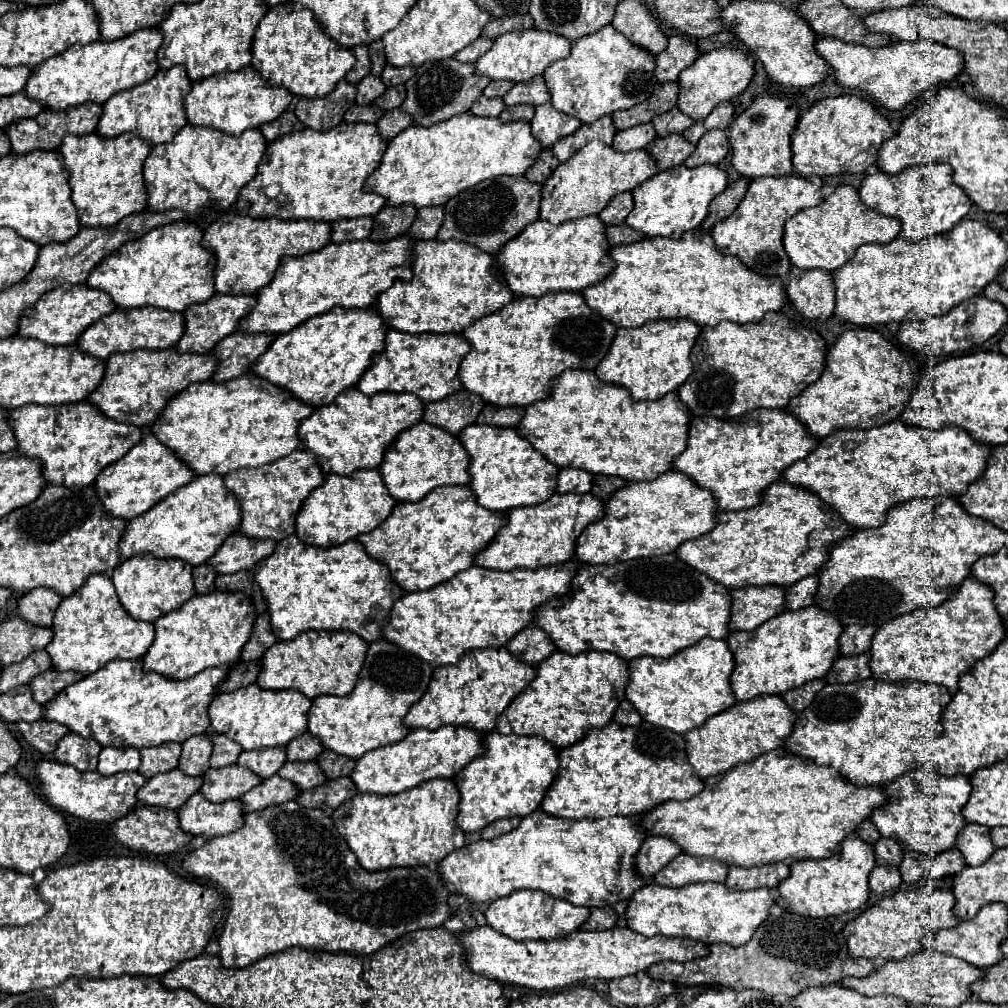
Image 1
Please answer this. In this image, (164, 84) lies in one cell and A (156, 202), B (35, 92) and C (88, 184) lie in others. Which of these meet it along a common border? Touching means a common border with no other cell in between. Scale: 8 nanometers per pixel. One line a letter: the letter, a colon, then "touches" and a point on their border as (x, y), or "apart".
A: touches (171, 138)
B: touches (132, 87)
C: touches (122, 133)

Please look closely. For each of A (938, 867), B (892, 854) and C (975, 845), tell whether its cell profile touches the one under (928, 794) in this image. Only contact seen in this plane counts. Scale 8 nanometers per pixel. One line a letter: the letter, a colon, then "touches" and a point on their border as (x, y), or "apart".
A: touches (941, 851)
B: touches (894, 840)
C: touches (958, 833)

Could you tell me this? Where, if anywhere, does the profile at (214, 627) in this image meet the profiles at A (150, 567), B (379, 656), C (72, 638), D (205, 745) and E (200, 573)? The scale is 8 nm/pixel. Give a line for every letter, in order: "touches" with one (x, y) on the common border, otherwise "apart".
A: touches (174, 610)
B: apart
C: touches (152, 641)
D: apart
E: touches (205, 594)

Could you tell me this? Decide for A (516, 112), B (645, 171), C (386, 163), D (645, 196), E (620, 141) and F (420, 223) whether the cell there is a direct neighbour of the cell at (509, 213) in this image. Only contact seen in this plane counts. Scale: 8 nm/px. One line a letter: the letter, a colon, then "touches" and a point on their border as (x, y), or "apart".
A: apart
B: touches (540, 201)
C: touches (481, 181)
D: apart
E: apart
F: touches (442, 221)

